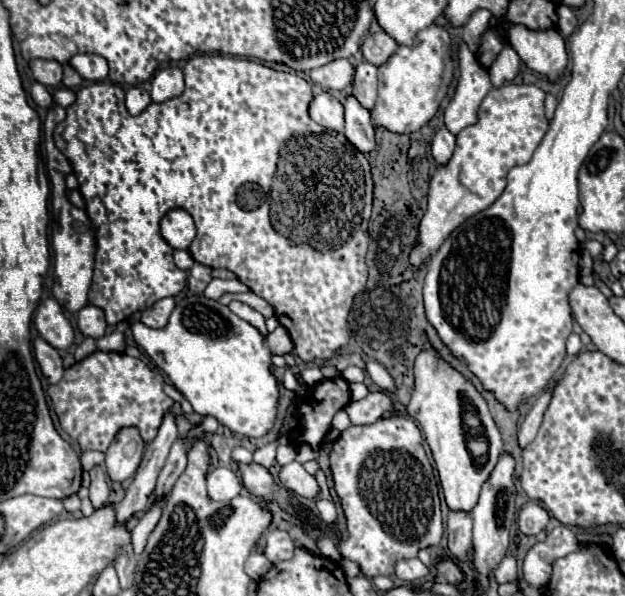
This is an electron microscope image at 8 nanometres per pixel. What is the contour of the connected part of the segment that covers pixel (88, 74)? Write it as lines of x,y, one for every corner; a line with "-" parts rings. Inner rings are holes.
75,55
71,65
87,81
103,81
109,73
109,65
101,55

